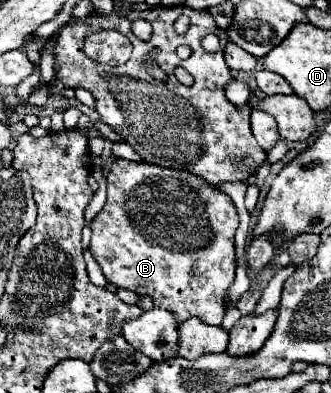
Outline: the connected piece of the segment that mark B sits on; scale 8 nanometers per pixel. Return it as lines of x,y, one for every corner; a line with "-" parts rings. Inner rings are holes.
118,158
108,172
108,200
90,228
90,252
110,284
132,290
138,296
150,296
156,308
172,312
178,322
196,316
206,324
220,326
226,310
226,290
234,282
236,270
234,232
238,228
238,214
230,196
218,192
192,172

